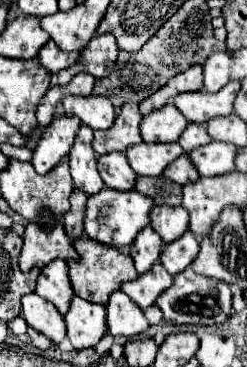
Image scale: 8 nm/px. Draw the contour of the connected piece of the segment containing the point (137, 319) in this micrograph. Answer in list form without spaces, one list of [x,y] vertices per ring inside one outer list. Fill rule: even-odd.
[[[122,291],[112,293],[106,309],[108,309],[108,331],[112,335],[132,337],[140,335],[150,327],[142,309],[136,307],[136,303],[128,299],[128,295]]]

